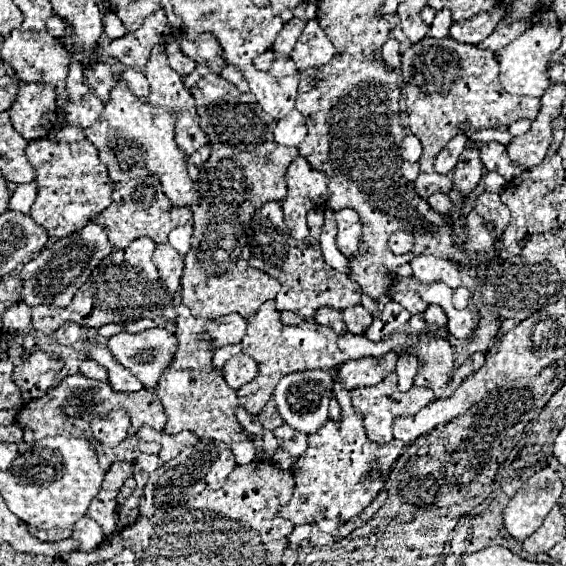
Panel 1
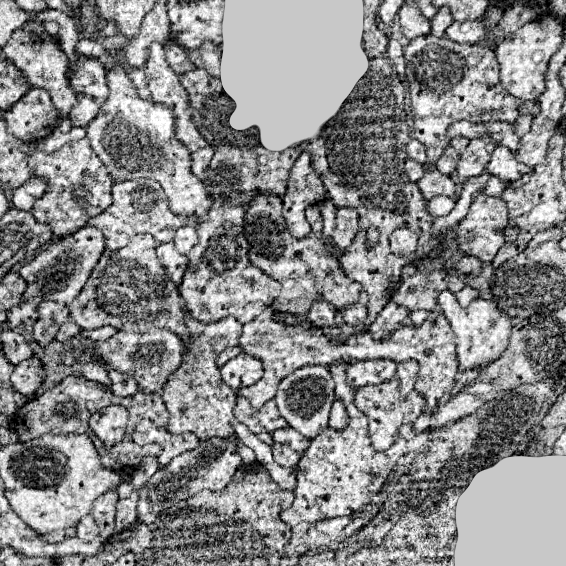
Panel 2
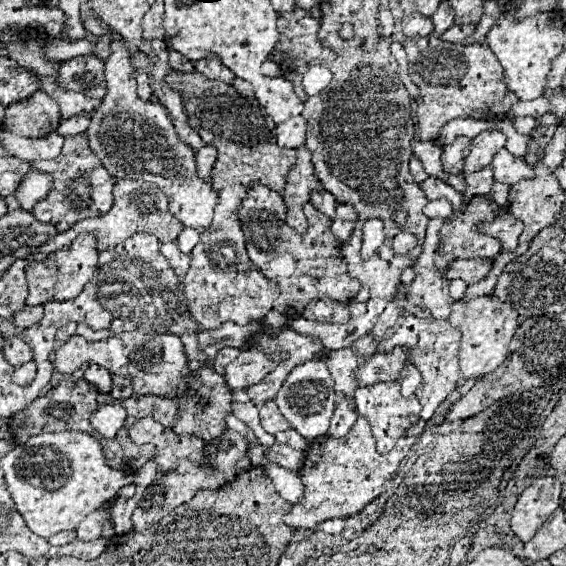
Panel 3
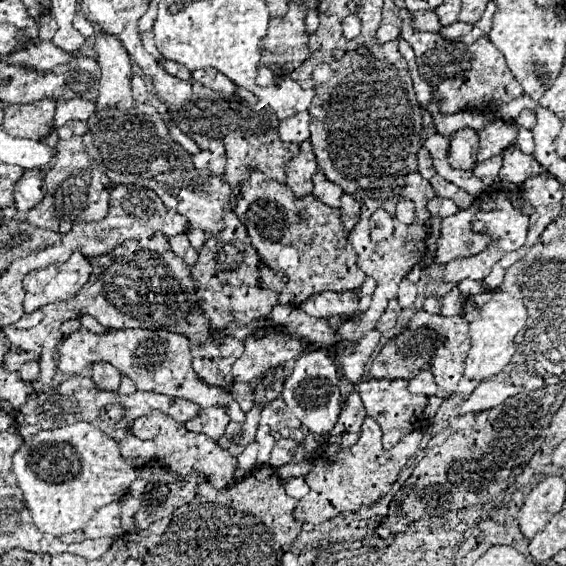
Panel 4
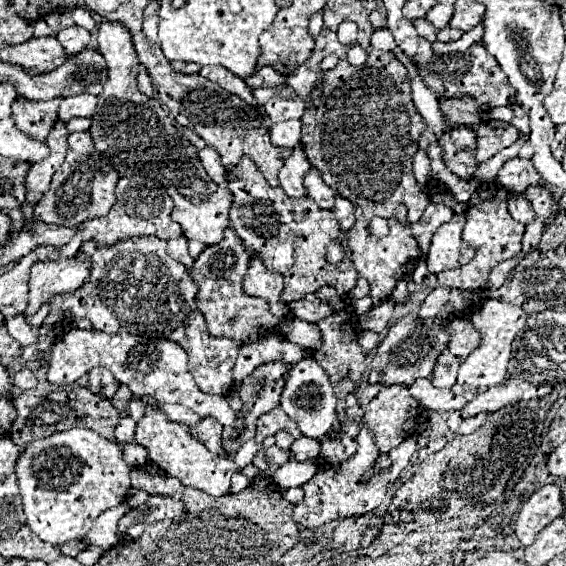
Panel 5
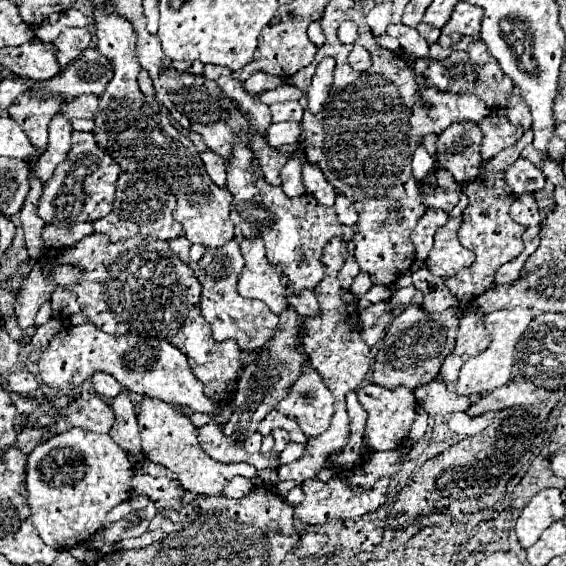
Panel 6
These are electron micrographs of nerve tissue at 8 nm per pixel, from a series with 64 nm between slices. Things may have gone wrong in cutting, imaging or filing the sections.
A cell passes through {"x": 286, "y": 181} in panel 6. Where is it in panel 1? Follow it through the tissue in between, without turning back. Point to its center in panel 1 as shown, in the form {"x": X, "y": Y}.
{"x": 307, "y": 189}

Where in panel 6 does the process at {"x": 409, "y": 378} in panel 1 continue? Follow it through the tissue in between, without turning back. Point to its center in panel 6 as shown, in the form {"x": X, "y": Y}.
{"x": 435, "y": 398}

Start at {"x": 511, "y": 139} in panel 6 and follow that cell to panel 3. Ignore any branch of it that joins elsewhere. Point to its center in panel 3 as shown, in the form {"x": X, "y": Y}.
{"x": 484, "y": 147}

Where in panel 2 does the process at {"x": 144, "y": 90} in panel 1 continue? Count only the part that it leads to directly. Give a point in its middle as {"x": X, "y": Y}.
{"x": 140, "y": 80}

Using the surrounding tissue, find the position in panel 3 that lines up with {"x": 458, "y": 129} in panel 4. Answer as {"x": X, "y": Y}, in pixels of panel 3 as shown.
{"x": 453, "y": 134}

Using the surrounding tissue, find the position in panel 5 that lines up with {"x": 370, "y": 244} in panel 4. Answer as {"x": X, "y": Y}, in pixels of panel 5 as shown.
{"x": 365, "y": 249}

